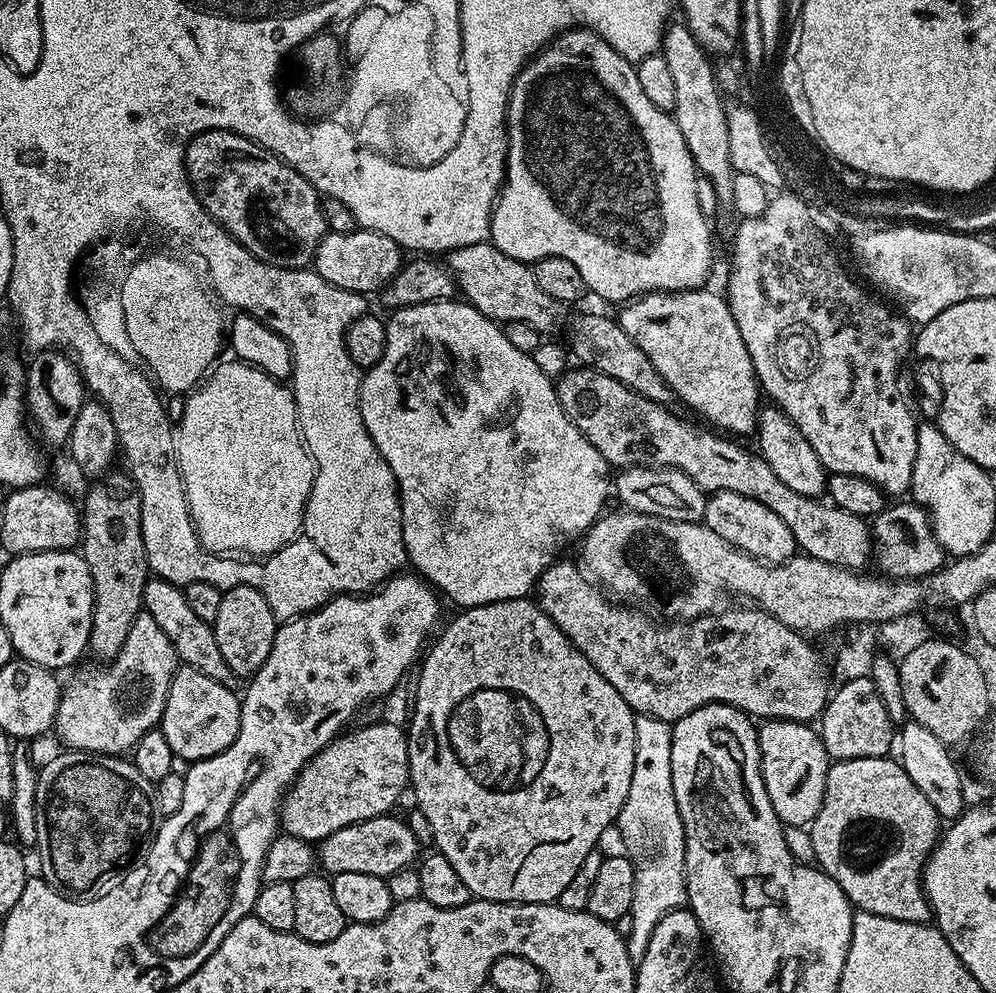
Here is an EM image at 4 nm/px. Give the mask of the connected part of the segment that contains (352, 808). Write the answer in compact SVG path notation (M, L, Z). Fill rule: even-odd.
M364 724L340 733L297 774L280 802L278 824L289 836L309 842L324 840L334 830L359 820L387 816L406 792L408 737L396 724Z

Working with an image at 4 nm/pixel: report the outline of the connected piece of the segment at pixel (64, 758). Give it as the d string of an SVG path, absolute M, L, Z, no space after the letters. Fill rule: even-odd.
M75 750L61 751L60 756L54 758L49 765L39 769L37 778L37 842L35 847L40 850L39 875L51 888L64 896L73 898L95 898L101 892L109 889L114 884L119 884L127 872L131 872L137 863L138 857L147 852L148 845L156 837L158 827L158 813L156 810L156 785L151 780L142 778L138 774L136 765L131 759L121 758L116 754L101 754L98 752L77 752Z

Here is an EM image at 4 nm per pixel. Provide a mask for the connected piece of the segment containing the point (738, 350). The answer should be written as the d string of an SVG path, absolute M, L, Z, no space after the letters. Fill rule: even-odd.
M703 287L691 292L637 296L619 309L618 321L650 358L677 401L680 399L698 415L705 416L713 429L728 434L748 432L751 428L753 431L762 407L762 389L727 299L721 293L719 296L708 291Z

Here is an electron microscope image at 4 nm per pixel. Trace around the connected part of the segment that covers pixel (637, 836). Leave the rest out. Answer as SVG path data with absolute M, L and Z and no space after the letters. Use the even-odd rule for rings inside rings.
M637 715L634 726L634 778L630 778L630 794L618 814L614 828L620 831L624 839L623 851L634 858L636 881L634 882L634 902L628 913L632 920L631 933L627 938L628 953L633 962L638 962L650 946L650 934L667 912L673 912L688 904L688 891L684 877L684 859L686 858L686 838L682 818L678 814L678 802L674 802L674 782L670 774L670 746L672 745L672 724L653 716Z

